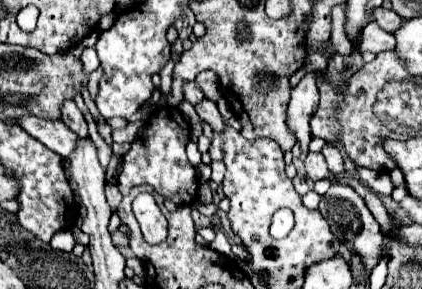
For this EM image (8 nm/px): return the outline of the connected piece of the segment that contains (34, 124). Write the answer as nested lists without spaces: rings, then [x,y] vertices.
[[[29,115],[21,119],[21,127],[63,157],[69,157],[69,153],[73,153],[77,147],[77,139],[81,139],[77,137],[77,133],[69,131],[69,127],[61,121],[45,121]]]

